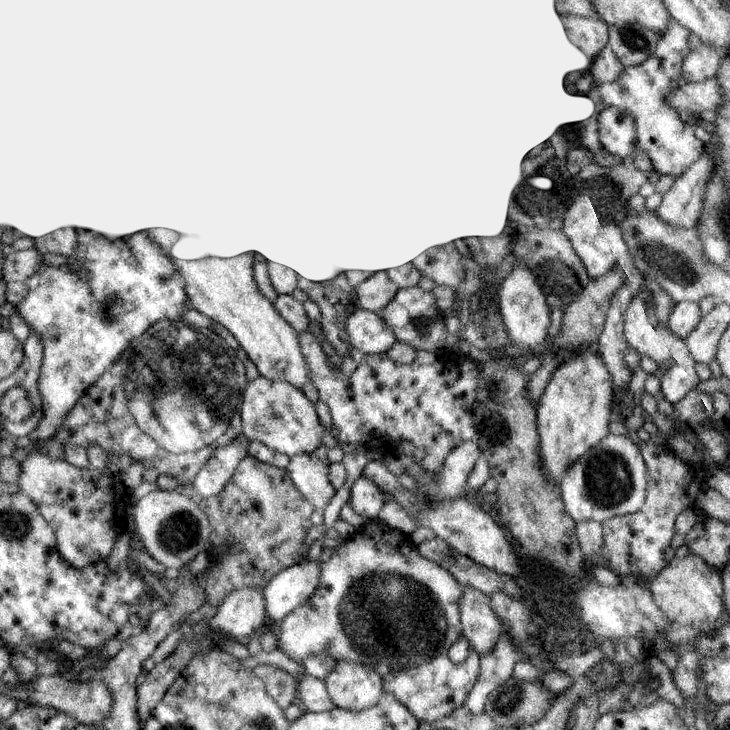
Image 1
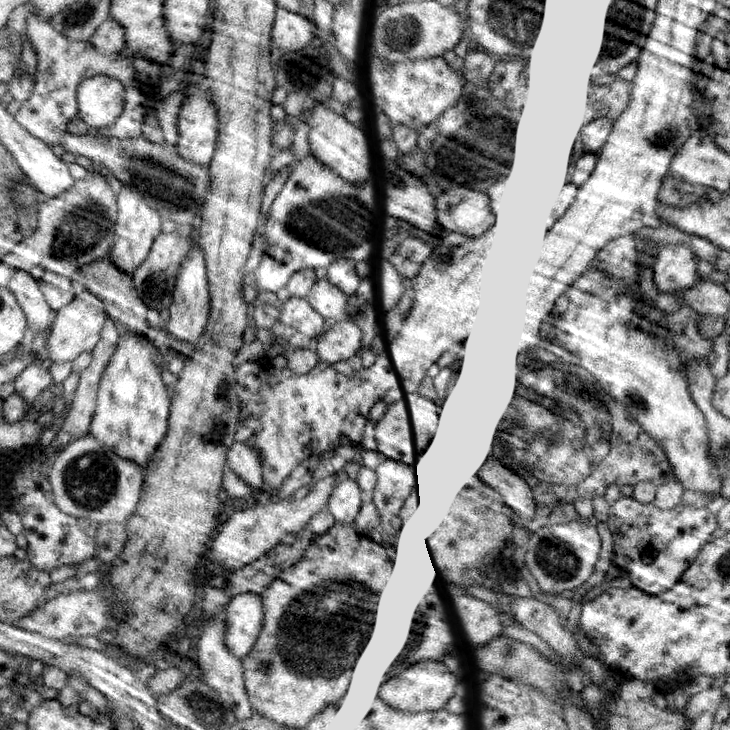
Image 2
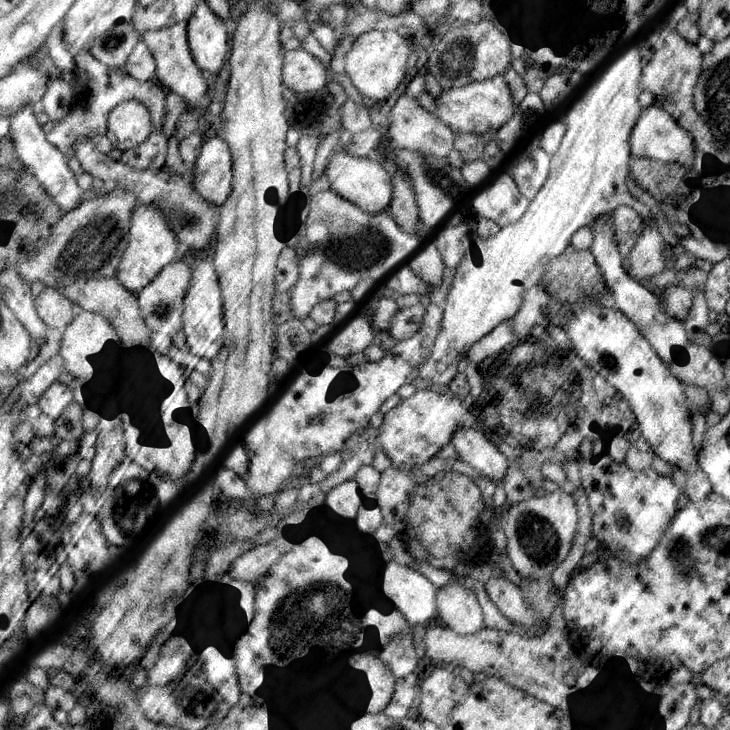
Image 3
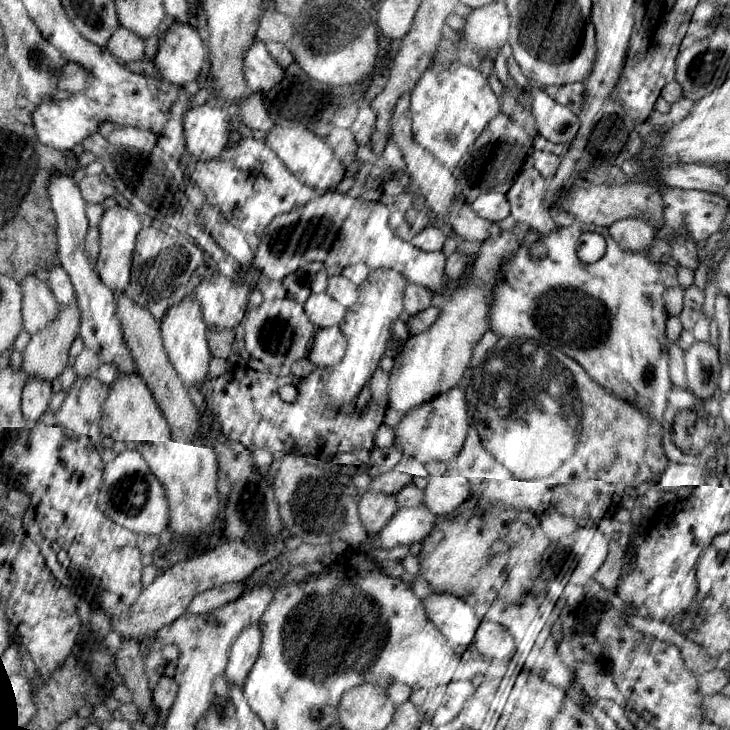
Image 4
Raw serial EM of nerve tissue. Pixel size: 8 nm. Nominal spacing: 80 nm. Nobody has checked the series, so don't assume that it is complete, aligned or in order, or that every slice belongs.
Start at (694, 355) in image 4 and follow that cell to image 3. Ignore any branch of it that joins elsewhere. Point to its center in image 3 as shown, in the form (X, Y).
(696, 366)

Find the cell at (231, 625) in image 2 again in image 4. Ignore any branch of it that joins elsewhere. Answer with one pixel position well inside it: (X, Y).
(245, 651)

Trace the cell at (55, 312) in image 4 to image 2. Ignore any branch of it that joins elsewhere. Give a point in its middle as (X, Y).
(41, 315)

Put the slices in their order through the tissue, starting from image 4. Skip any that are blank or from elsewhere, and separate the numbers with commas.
4, 1, 2, 3

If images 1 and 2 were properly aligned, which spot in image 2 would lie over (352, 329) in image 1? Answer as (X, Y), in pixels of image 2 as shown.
(349, 338)

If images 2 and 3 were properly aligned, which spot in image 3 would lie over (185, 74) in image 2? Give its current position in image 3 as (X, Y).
(206, 108)

